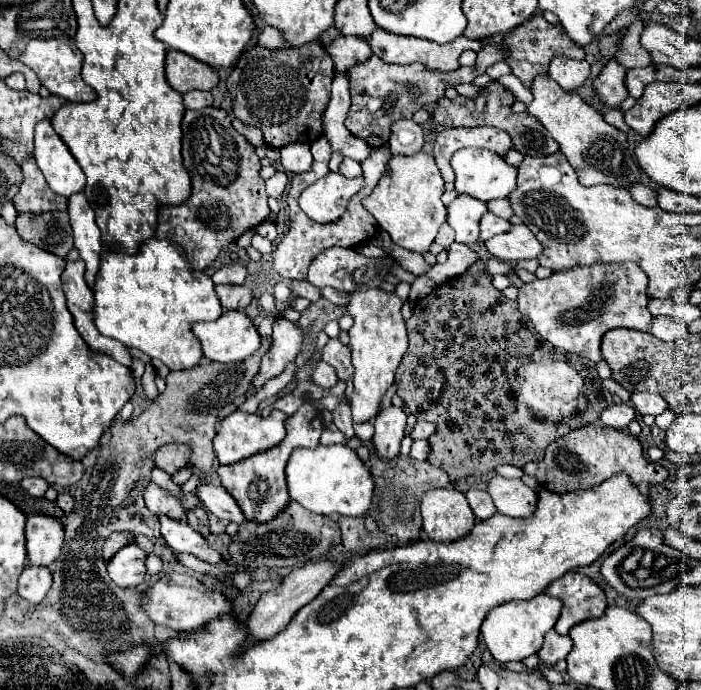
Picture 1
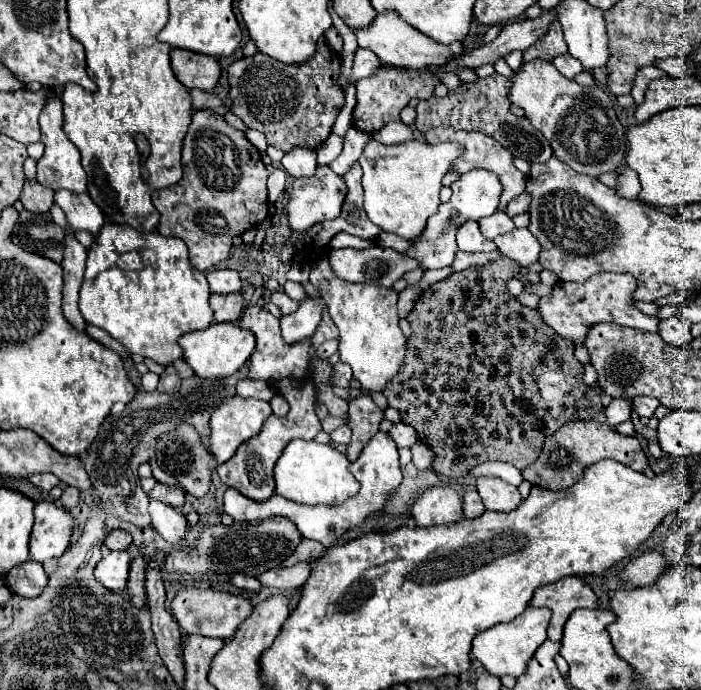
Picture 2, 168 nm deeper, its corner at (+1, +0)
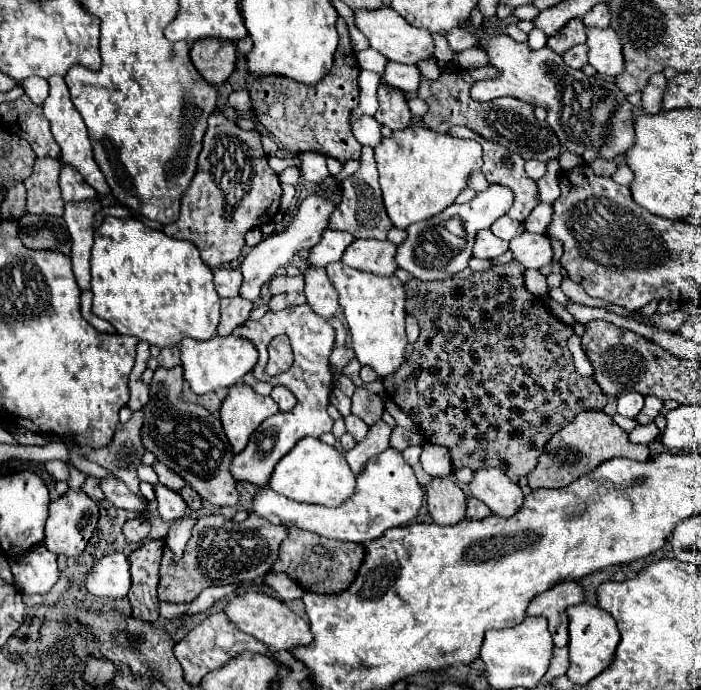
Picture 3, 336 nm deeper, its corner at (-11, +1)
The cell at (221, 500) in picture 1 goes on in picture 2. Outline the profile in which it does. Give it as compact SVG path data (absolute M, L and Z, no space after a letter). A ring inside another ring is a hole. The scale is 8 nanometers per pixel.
M378 432L368 446L362 450L360 458L356 462L350 464L350 472L352 476L360 482L360 492L352 498L346 500L340 506L330 506L328 510L322 510L322 504L310 506L310 504L296 504L292 500L286 500L278 494L274 494L272 498L264 500L264 502L256 502L246 498L244 494L240 494L234 488L228 488L224 494L224 512L228 516L232 516L236 522L244 522L244 520L266 520L270 516L282 516L294 522L294 526L300 530L300 534L304 538L316 540L322 546L330 548L334 546L344 532L352 530L354 526L366 522L370 516L380 514L384 510L384 504L388 502L388 498L392 496L392 492L396 492L396 488L402 482L402 472L400 472L400 464L398 464L398 448L392 442L392 438L388 438L388 434Z

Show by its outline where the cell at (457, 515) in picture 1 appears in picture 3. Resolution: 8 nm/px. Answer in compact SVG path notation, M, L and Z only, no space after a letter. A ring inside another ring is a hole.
M434 477L426 485L426 503L428 513L438 525L456 525L466 519L466 495L450 479Z

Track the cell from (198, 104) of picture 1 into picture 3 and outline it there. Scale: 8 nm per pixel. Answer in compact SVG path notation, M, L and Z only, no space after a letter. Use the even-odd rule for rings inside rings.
M234 91L230 93L228 97L228 105L232 105L238 113L246 113L252 109L252 103L250 103L250 95L248 91Z

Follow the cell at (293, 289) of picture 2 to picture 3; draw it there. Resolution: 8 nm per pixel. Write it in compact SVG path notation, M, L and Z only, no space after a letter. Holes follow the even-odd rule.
M274 277L270 281L270 293L302 293L304 291L304 279L302 277Z

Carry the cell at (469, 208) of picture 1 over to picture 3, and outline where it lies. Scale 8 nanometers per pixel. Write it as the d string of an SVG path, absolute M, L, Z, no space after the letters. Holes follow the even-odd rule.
M482 229L476 235L476 243L474 243L472 251L474 251L474 257L492 259L492 257L498 257L498 255L506 253L508 251L508 243L498 239L490 229Z

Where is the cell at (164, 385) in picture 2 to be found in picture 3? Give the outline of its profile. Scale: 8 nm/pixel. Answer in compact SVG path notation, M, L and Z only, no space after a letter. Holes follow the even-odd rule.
M158 367L154 371L150 383L150 401L144 407L144 431L142 431L144 445L158 457L158 461L164 461L172 471L182 475L182 479L194 491L198 491L202 499L210 501L216 507L236 505L238 501L236 481L228 471L234 455L222 431L220 419L200 405L180 401L182 387L184 387L182 367L172 369Z

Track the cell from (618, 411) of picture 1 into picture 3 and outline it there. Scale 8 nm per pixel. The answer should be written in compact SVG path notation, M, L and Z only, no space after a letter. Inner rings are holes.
M624 393L618 397L618 413L624 417L636 417L644 407L644 397L640 393Z

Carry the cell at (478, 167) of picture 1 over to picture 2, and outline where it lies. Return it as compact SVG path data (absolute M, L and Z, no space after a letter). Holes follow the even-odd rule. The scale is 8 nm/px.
M476 170L476 172L466 172L462 174L462 178L458 182L452 184L452 198L446 204L440 204L438 212L434 216L428 218L424 232L412 240L410 250L404 252L404 256L414 258L420 268L428 270L428 268L446 268L454 262L456 256L456 228L460 228L464 222L468 220L480 220L484 216L490 216L496 212L498 202L500 202L500 180L496 180L496 176L492 176L492 172L484 172L484 170Z

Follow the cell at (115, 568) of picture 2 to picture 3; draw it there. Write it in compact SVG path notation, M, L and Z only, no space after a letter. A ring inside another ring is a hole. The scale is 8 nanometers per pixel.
M114 553L96 561L94 569L88 573L86 587L98 597L126 597L130 591L130 571L128 555Z

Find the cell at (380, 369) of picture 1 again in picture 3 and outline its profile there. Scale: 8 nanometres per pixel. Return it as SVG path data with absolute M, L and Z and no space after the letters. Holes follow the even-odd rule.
M342 261L326 265L326 275L338 291L340 307L344 309L344 317L352 333L352 349L356 359L360 365L372 367L378 377L392 375L404 363L408 345L404 331L406 293L402 281L398 277L376 277L366 271L352 269Z

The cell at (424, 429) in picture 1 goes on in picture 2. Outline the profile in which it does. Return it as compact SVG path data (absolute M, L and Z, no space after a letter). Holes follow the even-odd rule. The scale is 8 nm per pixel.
M394 424L390 430L388 430L388 436L394 440L394 444L398 448L410 448L418 436L416 436L416 430L408 424Z

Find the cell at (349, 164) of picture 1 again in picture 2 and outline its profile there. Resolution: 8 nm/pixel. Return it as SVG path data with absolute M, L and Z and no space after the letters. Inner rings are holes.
M350 126L348 132L344 134L344 152L342 152L334 162L328 164L328 166L330 166L338 176L346 174L348 168L360 158L364 146L366 146L370 140L372 140L370 134L366 134L366 132L358 130L358 128L354 128L354 126Z

